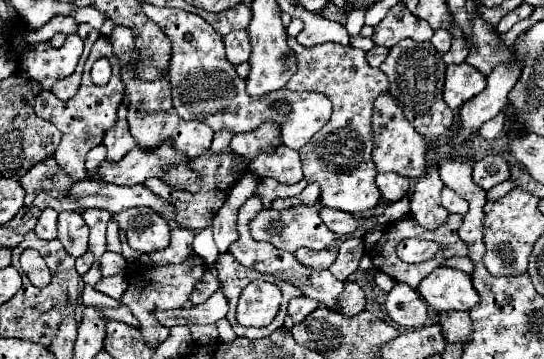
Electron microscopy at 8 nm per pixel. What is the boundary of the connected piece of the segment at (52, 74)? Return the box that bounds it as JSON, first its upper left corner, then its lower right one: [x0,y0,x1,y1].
[21,34,83,89]

